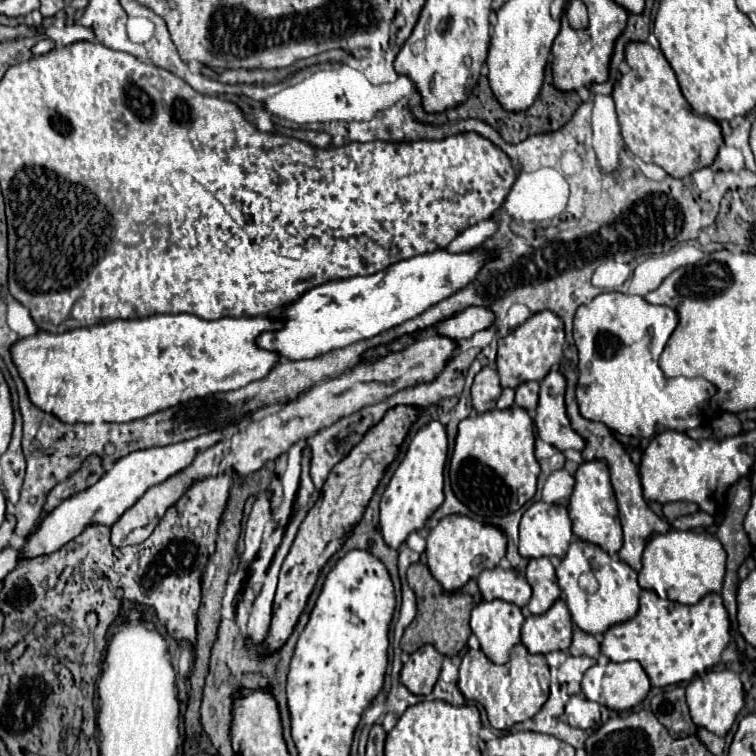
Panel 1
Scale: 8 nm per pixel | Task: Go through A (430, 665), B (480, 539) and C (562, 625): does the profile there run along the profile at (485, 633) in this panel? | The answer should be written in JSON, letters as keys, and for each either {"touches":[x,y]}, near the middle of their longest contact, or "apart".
{"A":"apart","B":"apart","C":{"touches":[521,627]}}

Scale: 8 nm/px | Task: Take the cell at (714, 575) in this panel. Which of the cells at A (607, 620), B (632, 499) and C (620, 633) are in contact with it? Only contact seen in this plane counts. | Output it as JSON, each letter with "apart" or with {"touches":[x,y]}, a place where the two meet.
{"A":{"touches":[638,582]},"B":{"touches":[646,544]},"C":{"touches":[679,601]}}

